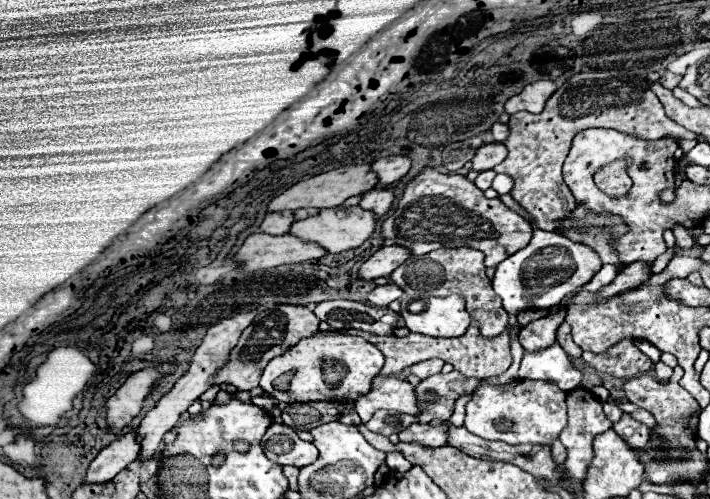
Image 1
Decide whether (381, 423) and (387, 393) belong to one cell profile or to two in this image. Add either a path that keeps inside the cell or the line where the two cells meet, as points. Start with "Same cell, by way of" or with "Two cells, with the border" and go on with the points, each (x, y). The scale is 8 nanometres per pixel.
Two cells, with the border (366, 425), (372, 419), (372, 416), (377, 411), (380, 410), (389, 410), (392, 412), (399, 412), (402, 414), (417, 417)

